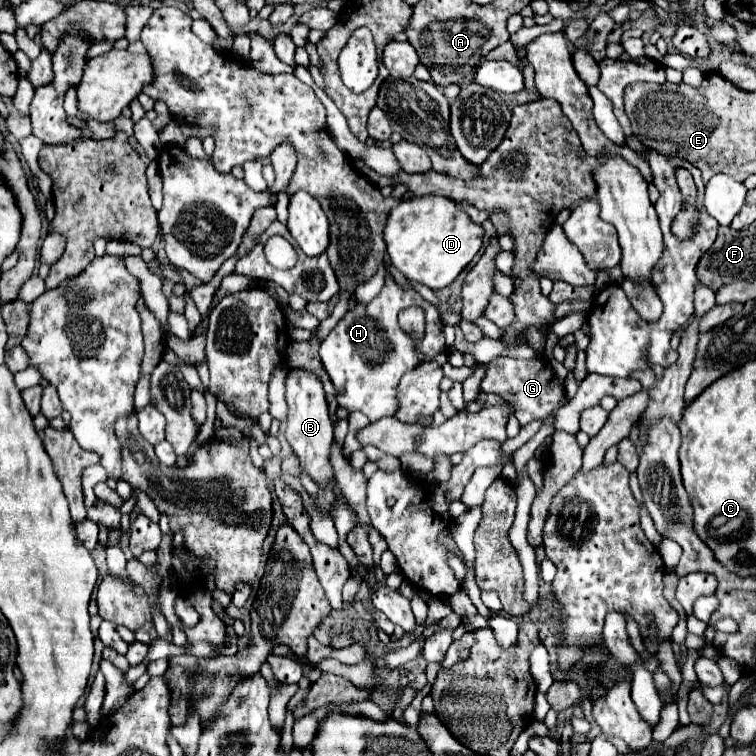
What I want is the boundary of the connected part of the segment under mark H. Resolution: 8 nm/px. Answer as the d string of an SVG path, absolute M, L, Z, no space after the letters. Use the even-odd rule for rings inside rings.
M387 275L381 293L367 307L357 305L353 311L347 311L345 317L335 325L335 329L321 343L319 357L337 391L337 403L347 411L361 411L371 421L377 421L397 411L395 387L405 371L419 365L423 359L433 359L439 365L447 361L443 321L435 305L425 301L417 291L401 289L395 279ZM411 305L423 307L427 315L425 337L419 341L419 345L409 341L409 337L397 325L399 311Z

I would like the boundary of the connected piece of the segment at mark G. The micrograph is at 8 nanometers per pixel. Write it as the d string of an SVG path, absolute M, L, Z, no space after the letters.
M531 357L529 361L493 359L485 365L485 369L487 371L481 381L481 389L487 393L497 393L507 403L511 403L521 425L527 425L533 419L545 419L551 411L565 405L565 381L559 381L551 363L545 357Z

